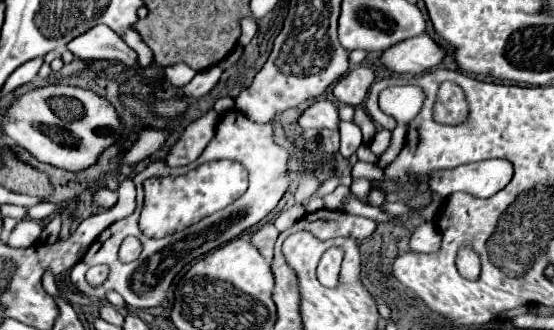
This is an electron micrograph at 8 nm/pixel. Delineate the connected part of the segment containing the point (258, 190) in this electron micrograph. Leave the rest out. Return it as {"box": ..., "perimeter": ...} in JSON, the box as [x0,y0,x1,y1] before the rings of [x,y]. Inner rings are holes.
{"box":[70,111,290,307],"perimeter":[[[228,111],[218,127],[216,127],[216,135],[212,137],[212,141],[208,143],[208,147],[204,149],[204,153],[190,165],[186,167],[180,167],[180,169],[168,169],[164,161],[156,161],[152,163],[150,167],[146,167],[144,171],[140,171],[138,175],[134,175],[134,183],[136,183],[136,189],[138,189],[138,197],[136,197],[136,211],[126,217],[126,219],[120,219],[116,221],[114,225],[110,225],[100,237],[98,237],[98,251],[96,251],[96,245],[90,247],[90,251],[78,261],[78,265],[72,267],[70,271],[70,279],[72,283],[86,295],[94,295],[94,297],[104,297],[106,291],[114,289],[118,291],[124,301],[132,307],[158,307],[164,299],[166,299],[166,291],[168,287],[172,285],[172,279],[176,277],[176,273],[188,265],[190,261],[194,261],[196,257],[224,245],[226,241],[234,239],[236,235],[240,235],[242,231],[250,229],[252,225],[256,225],[260,219],[264,219],[280,201],[280,197],[284,195],[288,183],[290,183],[290,177],[286,175],[286,161],[288,161],[288,153],[284,149],[268,149],[268,143],[266,143],[266,131],[264,131],[264,125],[258,125],[254,121],[250,121],[248,117],[244,117],[242,113],[238,111]],[[218,159],[232,159],[232,161],[240,161],[246,169],[248,169],[248,179],[250,179],[250,187],[248,191],[238,199],[234,201],[232,205],[228,205],[226,209],[202,219],[200,223],[180,231],[180,233],[174,233],[170,237],[164,237],[164,239],[150,239],[146,237],[140,227],[138,227],[138,217],[140,217],[140,211],[142,211],[142,183],[148,179],[148,177],[166,177],[166,175],[180,175],[180,173],[188,173],[192,171],[194,167],[202,165],[202,163],[208,163],[208,161],[218,161]],[[128,235],[134,235],[142,241],[144,245],[144,251],[142,255],[134,261],[134,263],[122,263],[118,259],[118,249],[122,245],[122,241],[128,237]],[[96,263],[104,263],[110,267],[110,273],[108,273],[108,279],[100,285],[100,287],[92,287],[88,281],[86,281],[86,271],[96,265]]]}

